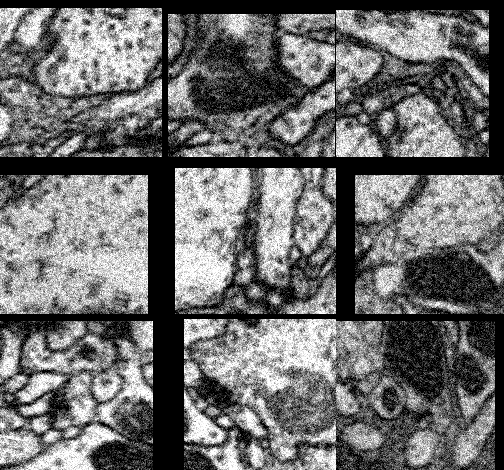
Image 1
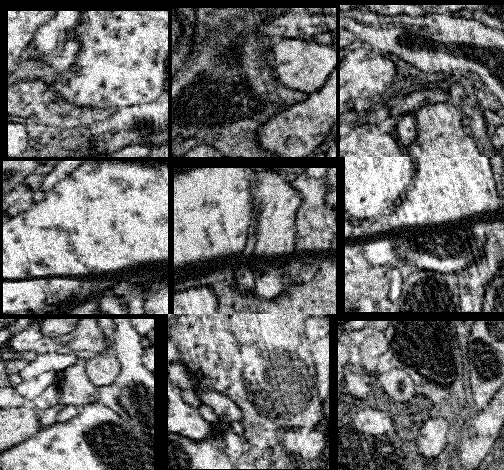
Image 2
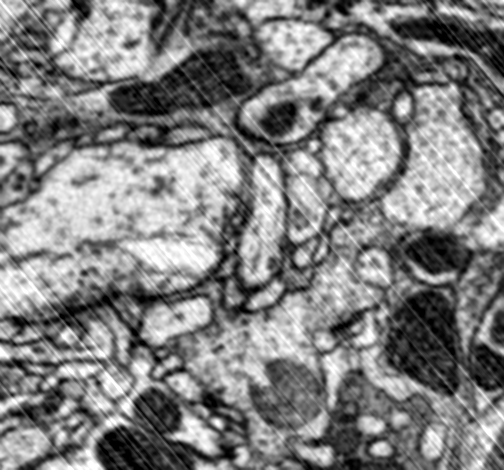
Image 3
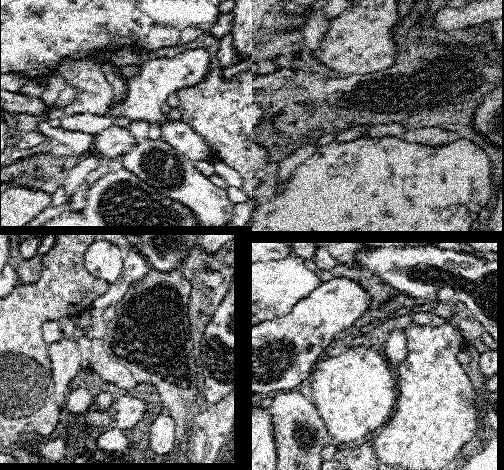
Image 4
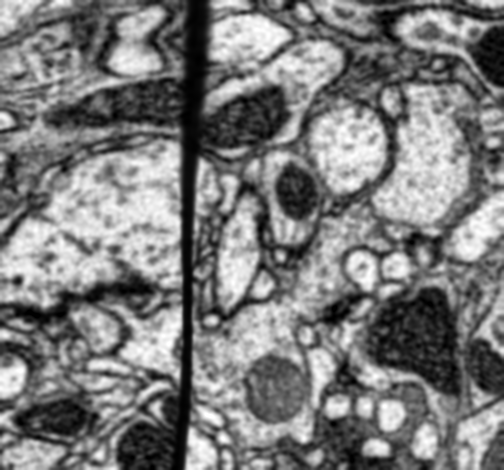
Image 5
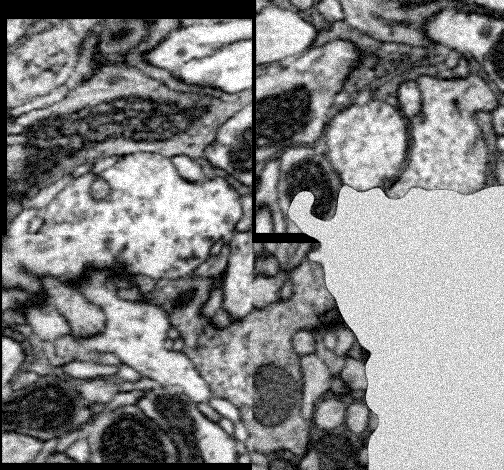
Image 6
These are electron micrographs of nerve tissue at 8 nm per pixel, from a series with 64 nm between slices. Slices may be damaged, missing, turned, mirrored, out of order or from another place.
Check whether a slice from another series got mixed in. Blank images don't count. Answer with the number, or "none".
none

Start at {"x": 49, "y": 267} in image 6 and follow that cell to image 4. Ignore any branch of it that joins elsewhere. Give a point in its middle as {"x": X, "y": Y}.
{"x": 383, "y": 212}

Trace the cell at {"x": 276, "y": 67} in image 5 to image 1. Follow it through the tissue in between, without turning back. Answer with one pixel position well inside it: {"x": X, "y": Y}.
{"x": 349, "y": 66}

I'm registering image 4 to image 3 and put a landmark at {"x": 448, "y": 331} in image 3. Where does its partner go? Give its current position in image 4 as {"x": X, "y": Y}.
{"x": 177, "y": 324}

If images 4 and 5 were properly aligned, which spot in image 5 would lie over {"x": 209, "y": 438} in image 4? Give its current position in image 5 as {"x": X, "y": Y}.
{"x": 473, "y": 445}

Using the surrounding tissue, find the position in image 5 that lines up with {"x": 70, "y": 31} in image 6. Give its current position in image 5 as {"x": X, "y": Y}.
{"x": 81, "y": 14}

